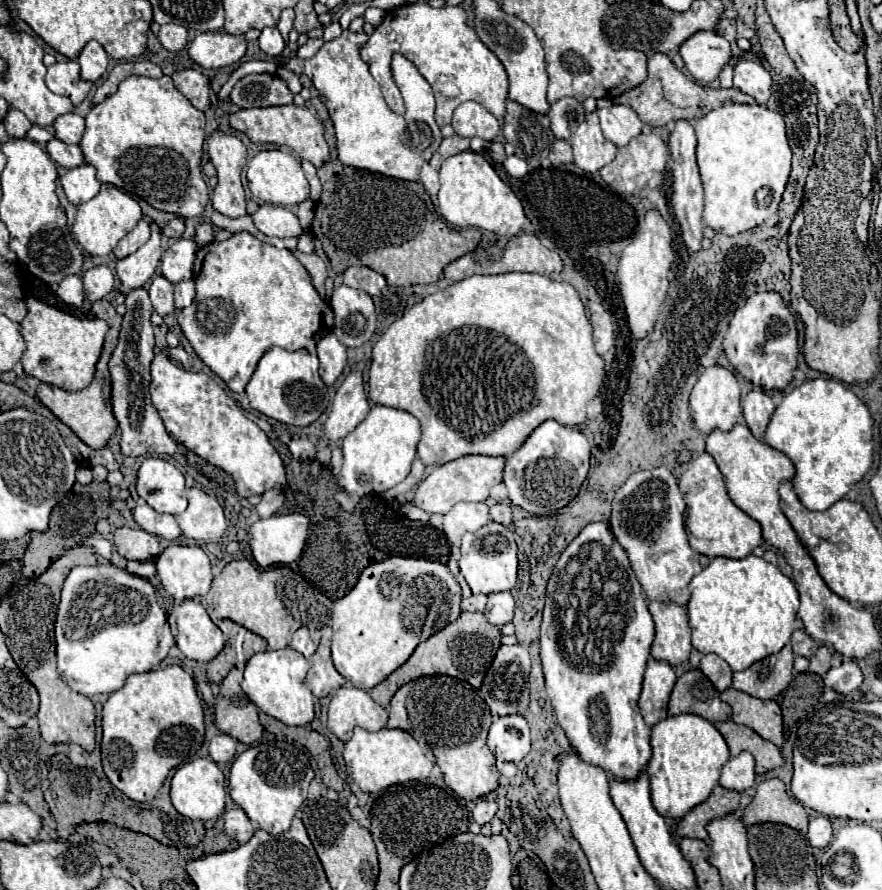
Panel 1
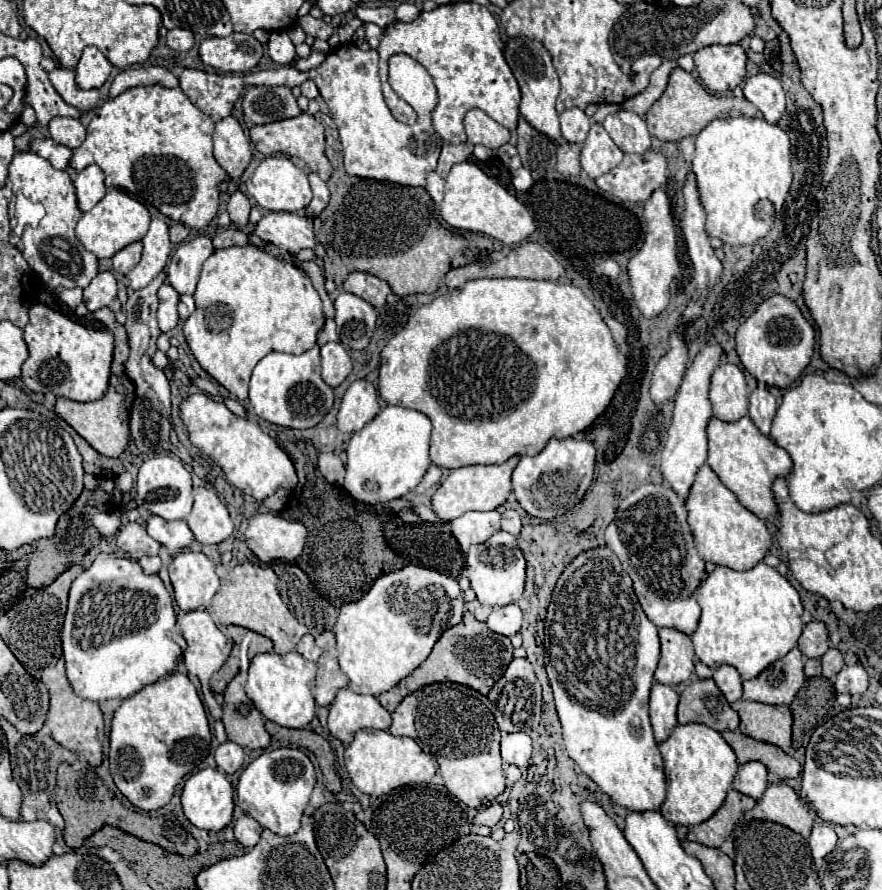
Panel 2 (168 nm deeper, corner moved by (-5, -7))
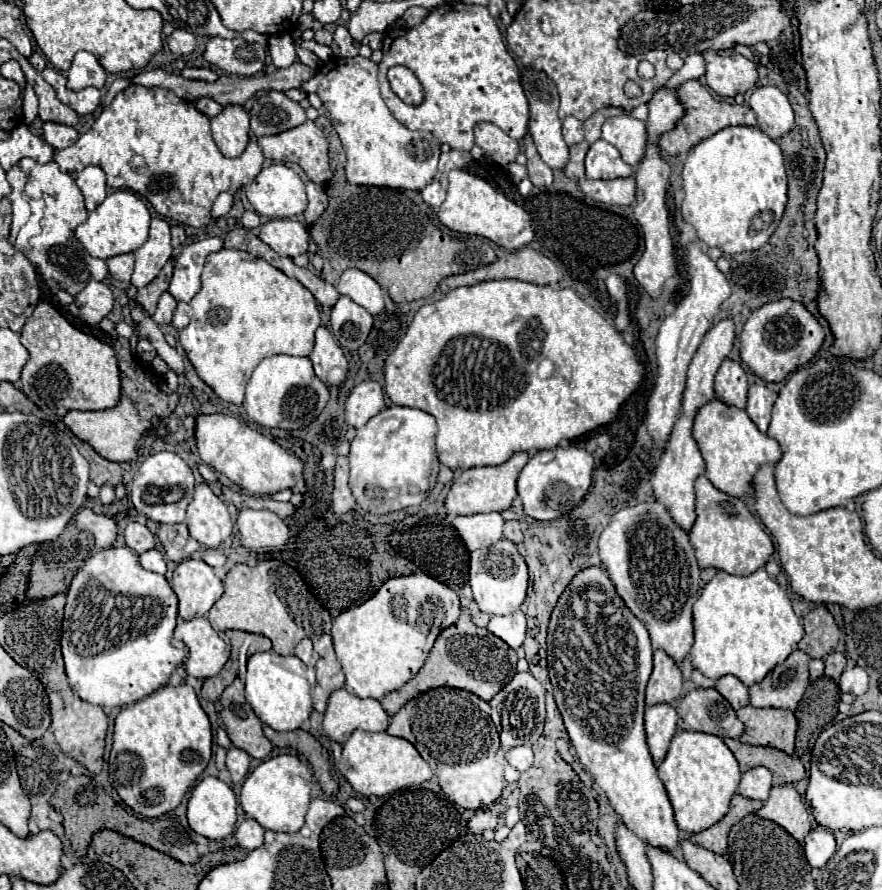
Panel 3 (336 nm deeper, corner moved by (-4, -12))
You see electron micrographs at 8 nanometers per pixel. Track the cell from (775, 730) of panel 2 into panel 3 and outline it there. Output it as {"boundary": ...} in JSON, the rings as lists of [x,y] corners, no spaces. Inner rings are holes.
{"boundary":[[[744,706],[736,712],[746,730],[740,736],[744,744],[772,746],[786,754],[794,752],[796,716],[792,710],[782,708],[754,708]]]}

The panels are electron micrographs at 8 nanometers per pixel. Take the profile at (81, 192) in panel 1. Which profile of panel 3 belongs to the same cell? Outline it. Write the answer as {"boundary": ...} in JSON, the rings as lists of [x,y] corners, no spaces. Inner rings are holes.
{"boundary":[[[86,166],[76,174],[76,184],[84,196],[88,212],[92,212],[106,198],[106,174],[100,166]]]}

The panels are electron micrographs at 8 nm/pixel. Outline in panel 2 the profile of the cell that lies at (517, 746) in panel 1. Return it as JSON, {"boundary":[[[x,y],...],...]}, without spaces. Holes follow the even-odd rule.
{"boundary":[[[525,731],[501,735],[501,757],[509,765],[525,767],[531,759],[531,737]]]}

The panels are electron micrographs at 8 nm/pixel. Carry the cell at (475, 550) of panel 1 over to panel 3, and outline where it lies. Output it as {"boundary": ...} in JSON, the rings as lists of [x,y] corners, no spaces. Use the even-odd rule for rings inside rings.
{"boundary":[[[502,538],[488,548],[478,548],[470,554],[470,586],[474,592],[474,600],[478,608],[486,614],[506,616],[520,608],[526,598],[528,588],[528,570],[526,562],[516,550],[516,544]]]}

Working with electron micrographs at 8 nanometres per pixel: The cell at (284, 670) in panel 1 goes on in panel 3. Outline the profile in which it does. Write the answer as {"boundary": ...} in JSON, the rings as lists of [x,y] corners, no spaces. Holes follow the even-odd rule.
{"boundary":[[[256,652],[248,658],[246,672],[246,702],[252,706],[256,716],[278,732],[298,730],[304,720],[312,714],[312,692],[314,668],[306,666],[296,656],[280,656],[276,652]]]}

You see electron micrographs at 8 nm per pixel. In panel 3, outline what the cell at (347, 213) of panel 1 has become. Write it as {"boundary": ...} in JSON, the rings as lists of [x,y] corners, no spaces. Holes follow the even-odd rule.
{"boundary":[[[318,118],[316,126],[324,130],[330,142],[332,180],[326,184],[328,208],[312,224],[310,234],[324,258],[322,278],[338,284],[338,278],[348,268],[358,268],[372,276],[396,304],[430,298],[442,278],[464,274],[496,260],[494,246],[480,236],[450,236],[442,232],[428,218],[428,204],[424,204],[416,190],[366,188],[352,186],[344,176],[344,148],[328,118]]]}

